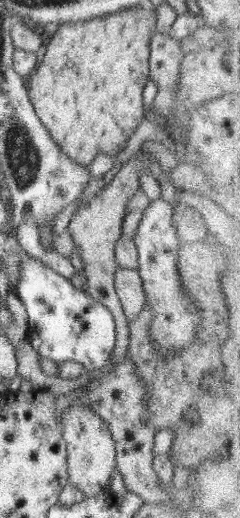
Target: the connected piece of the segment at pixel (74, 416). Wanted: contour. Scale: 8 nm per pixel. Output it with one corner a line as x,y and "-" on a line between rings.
74,402
64,412
62,429
66,440
68,484
74,484
86,497
106,492
116,468
116,446
108,426
98,414
80,402

